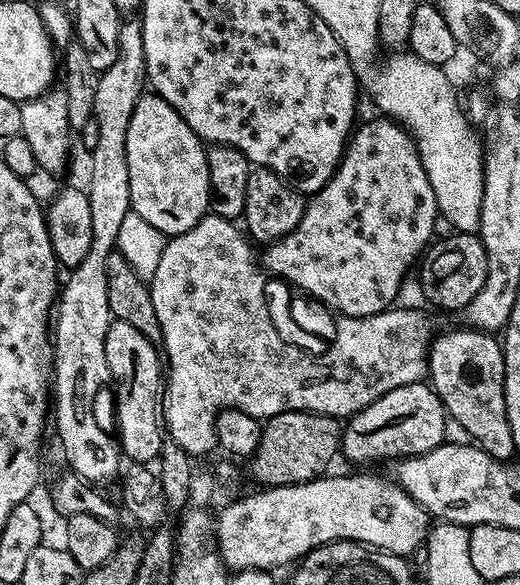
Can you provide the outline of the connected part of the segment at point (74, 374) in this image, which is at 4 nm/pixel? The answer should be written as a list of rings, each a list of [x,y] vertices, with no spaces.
[[[123,19],[119,26],[118,34],[118,53],[116,54],[116,62],[112,62],[112,66],[108,66],[108,70],[97,73],[94,80],[94,114],[92,122],[96,126],[96,146],[89,149],[88,156],[90,156],[90,181],[84,184],[84,191],[88,198],[88,207],[92,214],[92,246],[88,250],[88,254],[84,258],[84,262],[80,262],[80,266],[69,269],[68,275],[70,276],[61,285],[60,291],[56,296],[56,319],[52,324],[52,424],[58,427],[58,440],[62,443],[62,452],[66,455],[66,460],[69,471],[74,472],[82,480],[88,480],[91,484],[98,486],[101,485],[101,480],[110,480],[119,475],[120,465],[118,466],[118,460],[120,461],[120,445],[113,435],[110,436],[106,433],[106,428],[100,421],[94,417],[94,403],[98,400],[98,391],[102,388],[102,383],[107,383],[110,380],[110,367],[108,366],[108,358],[106,357],[106,351],[104,350],[104,342],[108,338],[108,330],[112,323],[112,317],[108,306],[108,282],[105,274],[105,262],[108,260],[110,252],[115,251],[118,235],[120,234],[120,225],[124,223],[124,218],[132,211],[130,206],[130,187],[128,186],[128,162],[126,161],[126,143],[128,142],[128,122],[132,122],[132,110],[136,106],[136,102],[144,95],[144,88],[142,88],[142,79],[146,76],[146,36],[142,33],[141,19],[138,20],[126,20]]]

